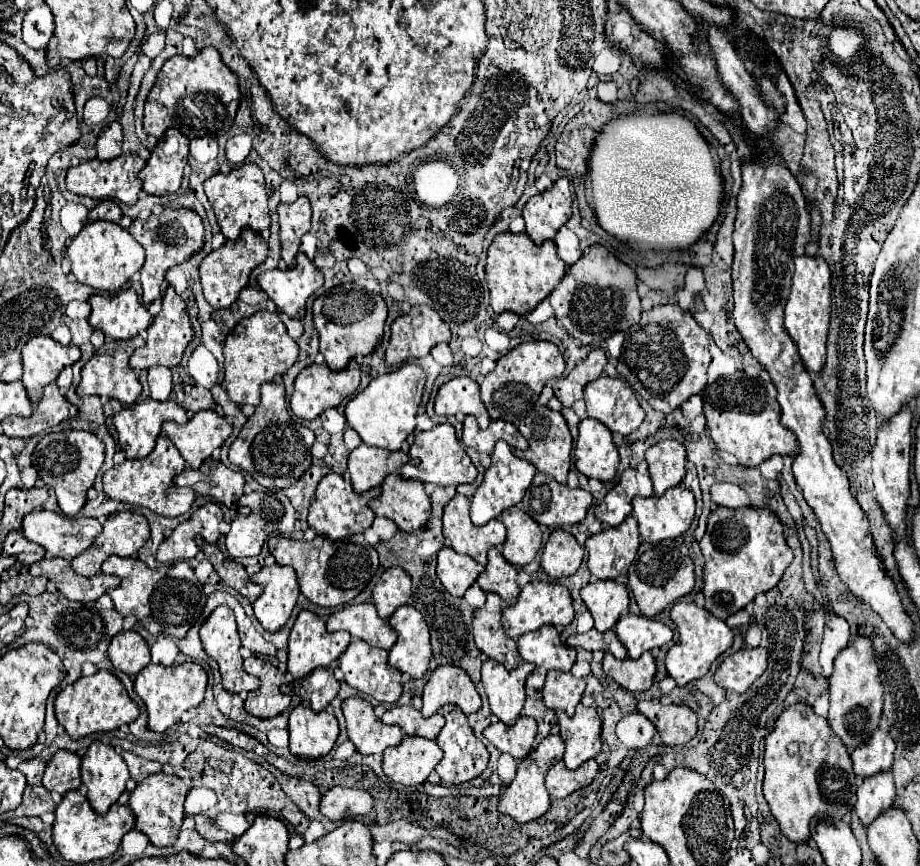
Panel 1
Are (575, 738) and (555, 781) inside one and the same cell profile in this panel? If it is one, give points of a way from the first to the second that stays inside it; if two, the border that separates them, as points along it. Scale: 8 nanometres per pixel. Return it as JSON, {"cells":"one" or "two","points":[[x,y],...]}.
{"cells":"two","points":[[563,761],[566,765],[566,768],[569,768],[570,770],[576,770],[576,768],[582,766],[584,762],[587,762],[591,759],[596,759]]}

